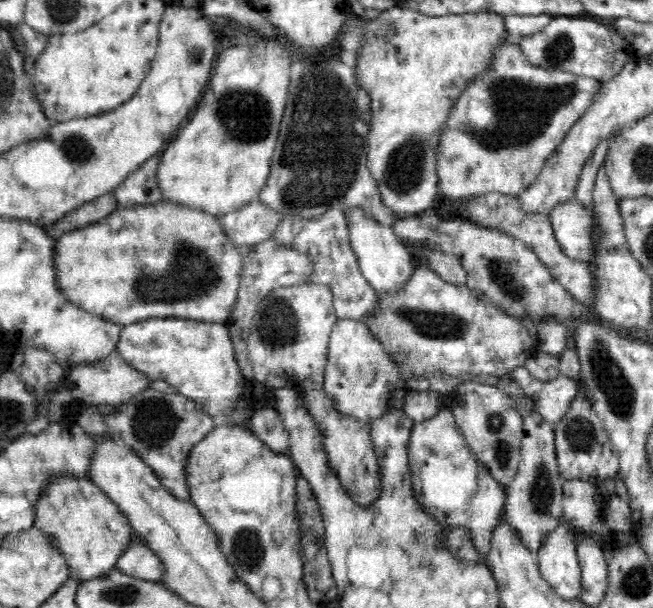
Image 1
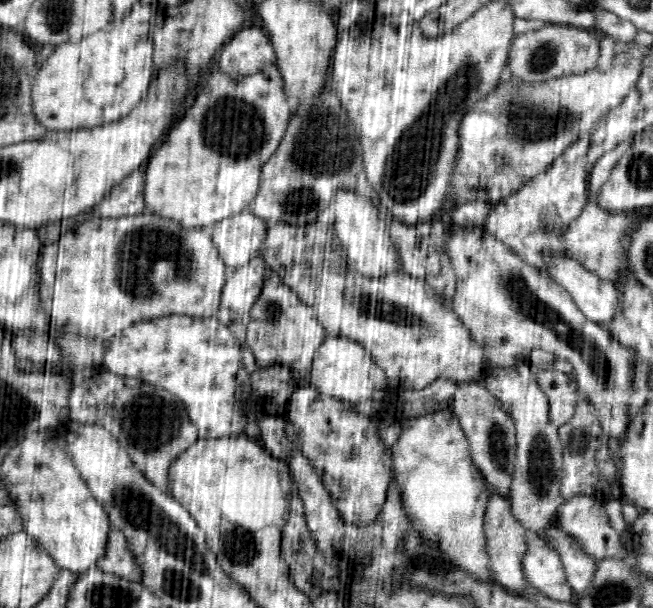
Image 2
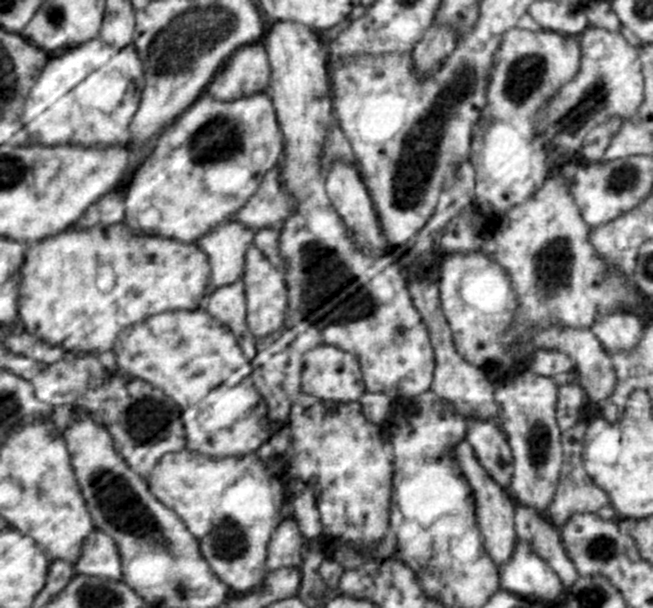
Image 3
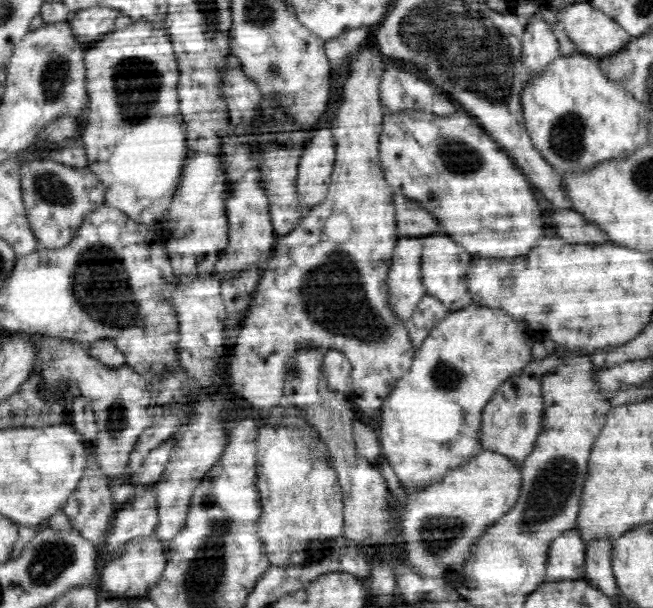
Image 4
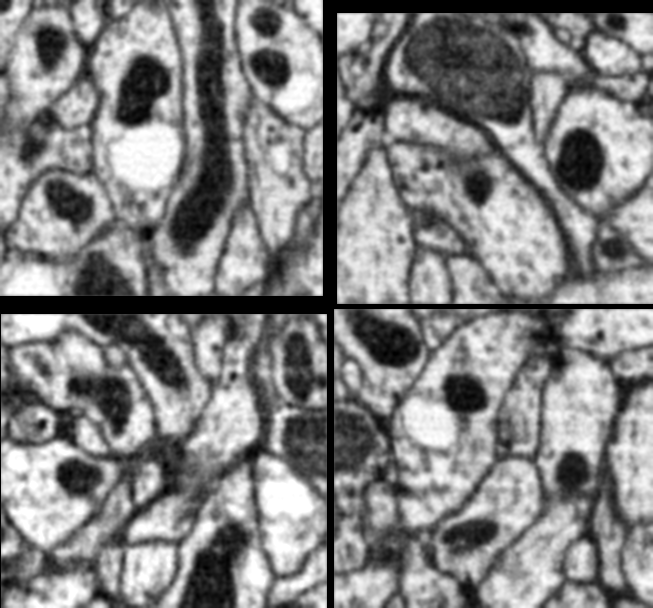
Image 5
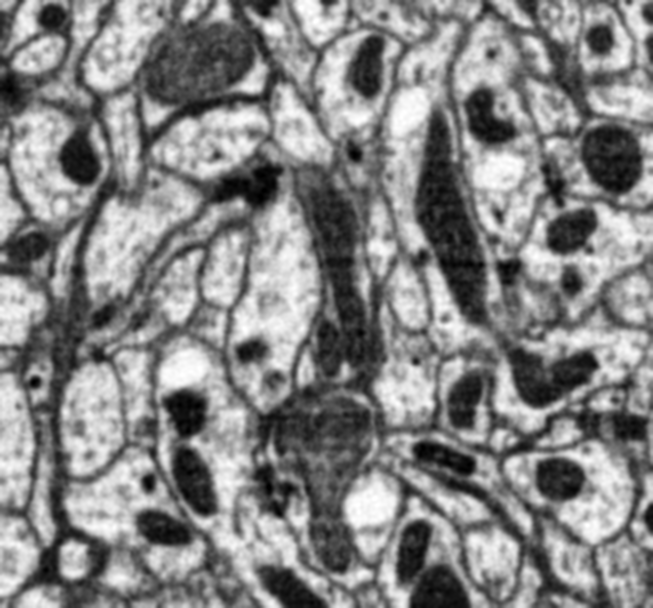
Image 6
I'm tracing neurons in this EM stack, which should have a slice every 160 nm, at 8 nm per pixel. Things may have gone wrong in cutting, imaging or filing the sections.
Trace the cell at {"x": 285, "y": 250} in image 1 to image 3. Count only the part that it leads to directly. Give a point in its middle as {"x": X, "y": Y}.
{"x": 228, "y": 305}

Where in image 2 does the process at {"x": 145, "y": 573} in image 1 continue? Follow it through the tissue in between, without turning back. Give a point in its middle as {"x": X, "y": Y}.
{"x": 117, "y": 560}

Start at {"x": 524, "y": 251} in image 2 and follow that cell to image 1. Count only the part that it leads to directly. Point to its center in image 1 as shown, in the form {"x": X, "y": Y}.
{"x": 630, "y": 97}

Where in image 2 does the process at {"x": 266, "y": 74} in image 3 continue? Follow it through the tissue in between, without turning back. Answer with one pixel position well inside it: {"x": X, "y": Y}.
{"x": 249, "y": 52}

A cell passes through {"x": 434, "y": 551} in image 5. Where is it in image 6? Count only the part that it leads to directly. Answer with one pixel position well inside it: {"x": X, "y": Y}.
{"x": 130, "y": 505}

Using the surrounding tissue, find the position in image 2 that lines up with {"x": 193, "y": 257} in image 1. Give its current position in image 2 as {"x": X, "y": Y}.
{"x": 193, "y": 257}

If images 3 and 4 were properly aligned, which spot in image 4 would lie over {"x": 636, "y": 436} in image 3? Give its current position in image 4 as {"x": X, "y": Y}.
{"x": 16, "y": 436}

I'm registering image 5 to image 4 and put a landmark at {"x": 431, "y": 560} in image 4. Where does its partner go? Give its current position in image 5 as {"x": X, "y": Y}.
{"x": 438, "y": 564}

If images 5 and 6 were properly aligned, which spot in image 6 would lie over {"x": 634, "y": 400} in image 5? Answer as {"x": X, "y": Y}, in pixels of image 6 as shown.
{"x": 25, "y": 396}

